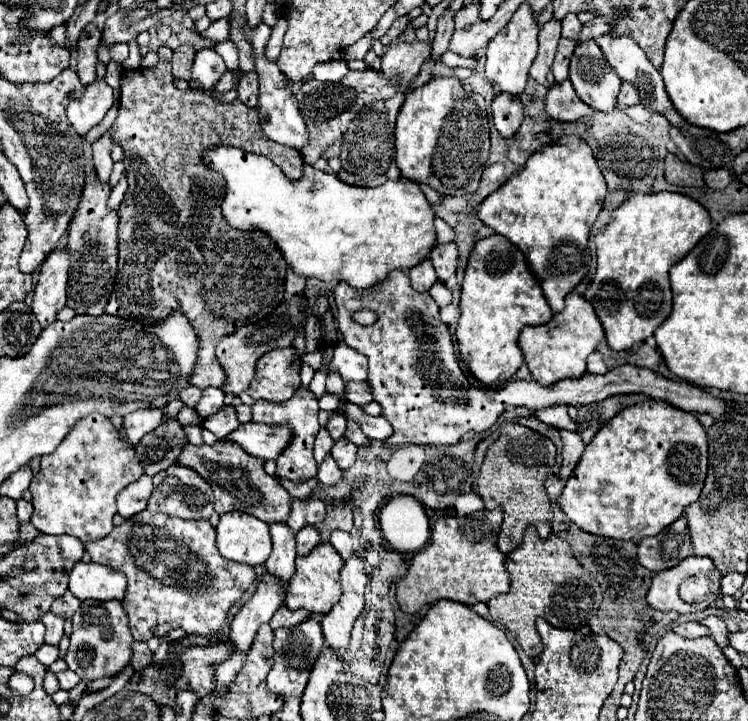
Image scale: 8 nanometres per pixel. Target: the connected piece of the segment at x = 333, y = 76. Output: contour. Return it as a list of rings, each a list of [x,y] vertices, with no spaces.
[[[331,60],[331,62],[317,64],[313,68],[313,78],[317,78],[319,82],[339,82],[347,74],[347,70],[349,68],[345,60]]]

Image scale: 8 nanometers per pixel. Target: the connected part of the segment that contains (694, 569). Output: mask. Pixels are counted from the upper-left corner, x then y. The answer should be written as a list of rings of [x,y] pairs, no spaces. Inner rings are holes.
[[[689,556],[685,558],[681,564],[665,570],[665,572],[657,572],[651,580],[649,592],[647,592],[647,604],[653,610],[663,610],[663,612],[677,612],[677,614],[687,614],[687,612],[699,612],[707,606],[713,604],[713,600],[705,600],[699,604],[687,604],[679,598],[677,590],[681,586],[681,582],[693,574],[711,574],[713,582],[715,582],[715,596],[719,592],[719,580],[721,574],[717,572],[717,568],[713,566],[713,562],[709,558],[697,558],[697,556]]]

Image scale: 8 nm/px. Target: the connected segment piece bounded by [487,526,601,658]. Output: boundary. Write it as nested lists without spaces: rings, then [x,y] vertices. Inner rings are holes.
[[[531,526],[525,530],[523,542],[507,554],[505,562],[507,572],[511,574],[511,588],[507,594],[499,594],[487,602],[491,620],[507,628],[525,654],[529,658],[535,658],[541,654],[543,644],[535,630],[535,618],[541,616],[557,626],[557,628],[569,628],[577,630],[585,626],[601,606],[601,588],[595,580],[589,578],[585,568],[577,562],[577,558],[571,552],[571,546],[567,540],[559,538],[557,534],[551,534],[549,538],[539,538],[537,530]]]

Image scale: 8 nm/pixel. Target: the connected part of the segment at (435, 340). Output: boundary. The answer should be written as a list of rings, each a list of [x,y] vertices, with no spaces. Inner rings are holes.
[[[393,270],[373,288],[357,290],[345,282],[333,290],[337,304],[337,324],[347,346],[365,354],[369,360],[367,384],[373,390],[373,400],[381,406],[383,418],[393,426],[393,434],[385,440],[387,446],[419,444],[439,446],[457,444],[467,432],[485,432],[509,406],[525,406],[531,412],[551,406],[583,406],[605,400],[613,394],[647,394],[653,400],[665,400],[685,412],[707,412],[721,416],[731,410],[725,400],[713,398],[709,392],[687,384],[663,378],[649,368],[623,364],[611,368],[607,374],[585,374],[581,378],[565,378],[553,386],[541,386],[531,380],[513,380],[505,388],[481,390],[467,382],[459,368],[453,338],[445,322],[439,318],[439,306],[429,292],[411,288],[409,276],[403,270]],[[371,310],[377,314],[375,324],[359,326],[353,314]]]

